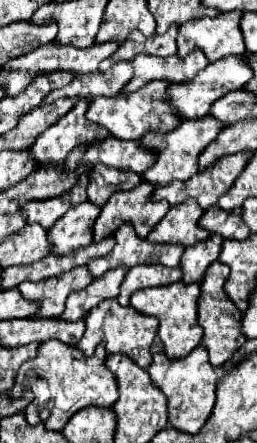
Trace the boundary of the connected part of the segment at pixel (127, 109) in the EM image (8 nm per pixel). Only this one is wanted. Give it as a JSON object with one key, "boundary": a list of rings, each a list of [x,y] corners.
{"boundary":[[[149,81],[145,87],[133,91],[133,93],[117,93],[113,97],[97,97],[91,101],[87,119],[103,125],[113,137],[119,139],[141,139],[147,131],[159,131],[169,133],[177,125],[181,125],[181,115],[177,115],[177,109],[169,103],[167,93],[169,81]]]}

